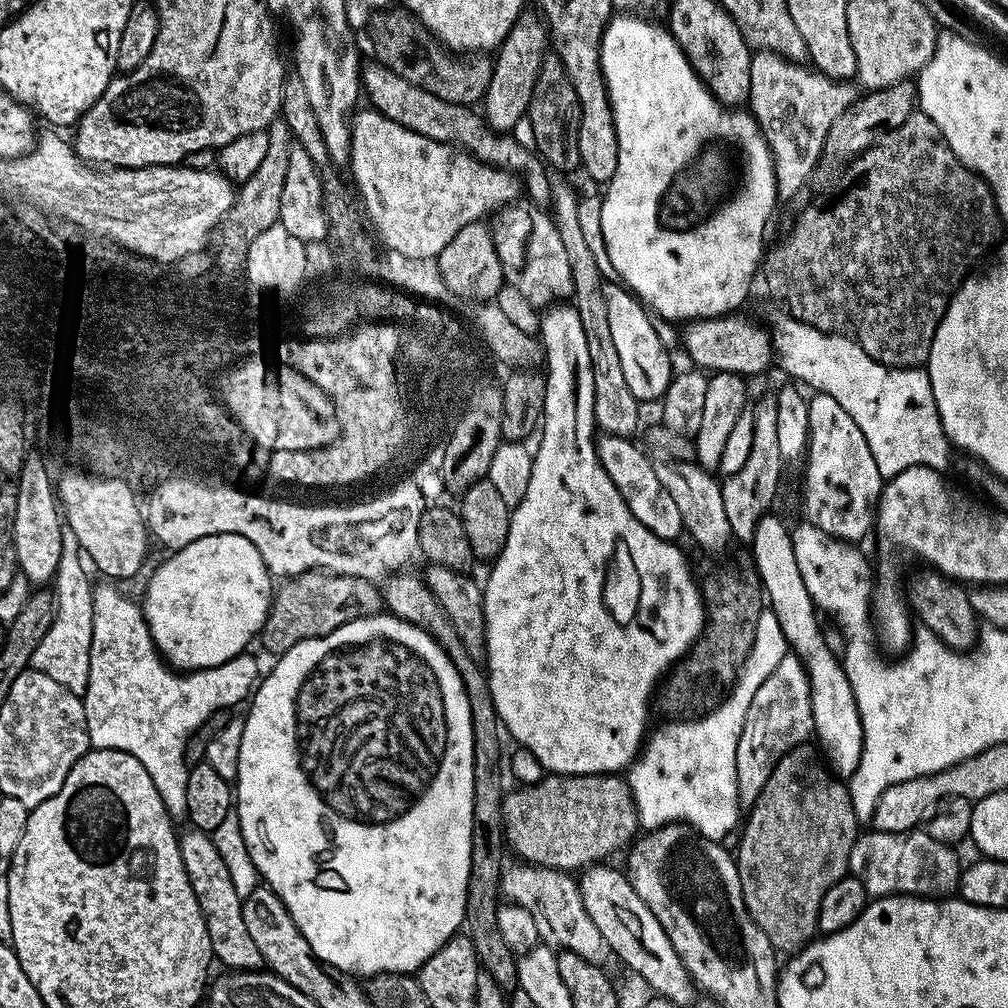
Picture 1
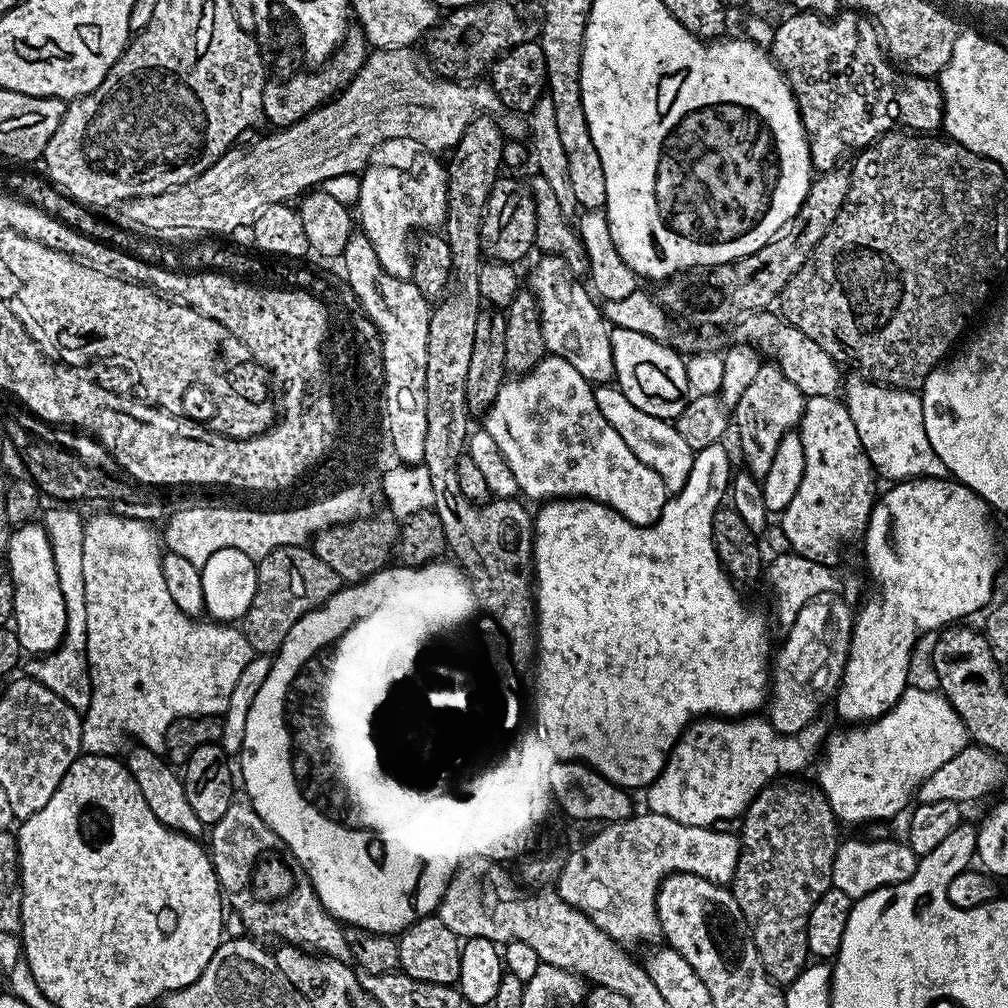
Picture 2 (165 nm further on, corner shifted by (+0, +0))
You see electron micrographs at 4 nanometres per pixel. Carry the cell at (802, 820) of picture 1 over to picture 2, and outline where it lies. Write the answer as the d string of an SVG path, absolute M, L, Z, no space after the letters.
M784 778L769 783L752 799L748 809L742 814L744 825L738 828L740 857L736 876L730 885L732 897L738 902L748 929L752 931L752 941L762 958L766 974L775 984L787 986L798 978L798 974L810 960L806 930L810 922L810 910L818 903L818 898L832 887L834 854L840 849L841 825L824 793L815 783L807 784L804 778Z

